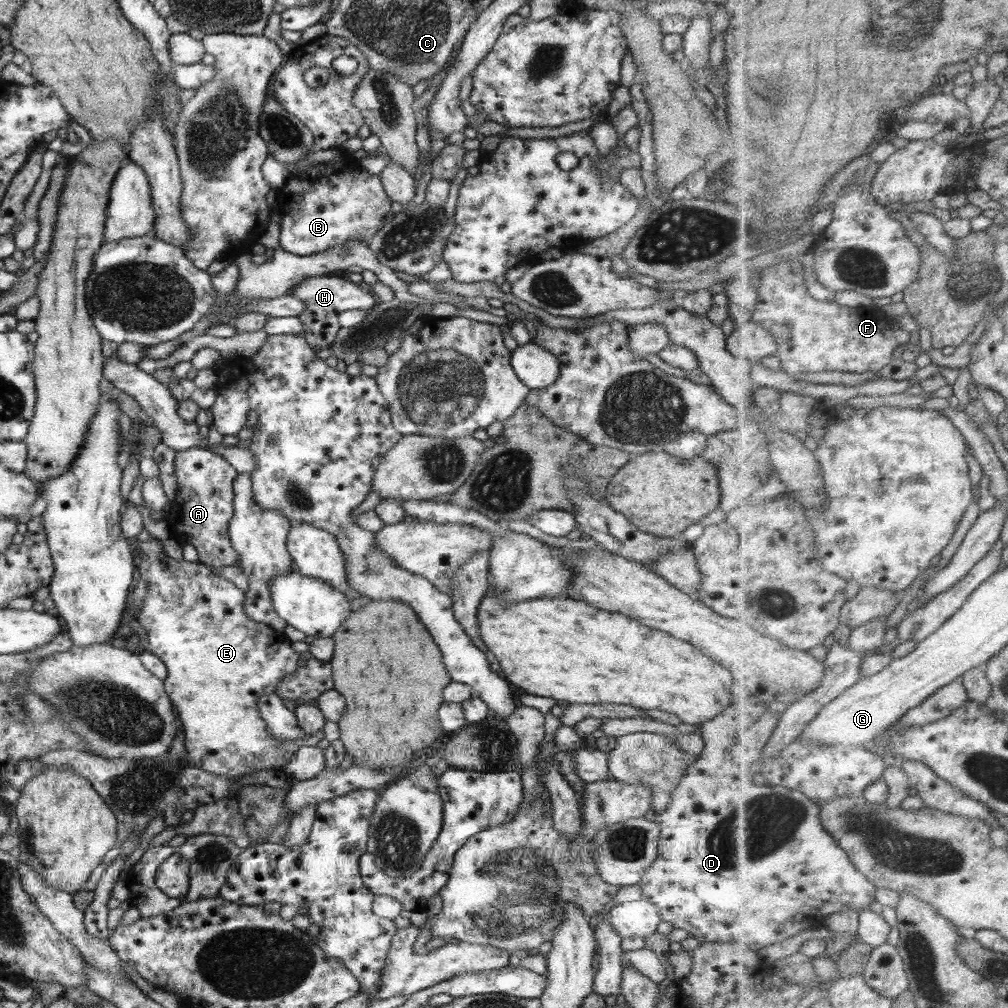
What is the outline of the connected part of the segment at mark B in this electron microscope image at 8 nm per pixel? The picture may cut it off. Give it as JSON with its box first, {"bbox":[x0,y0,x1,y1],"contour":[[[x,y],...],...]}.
{"bbox":[274,150,393,256],"contour":[[[339,150],[340,154],[333,160],[314,165],[305,164],[309,153],[300,156],[294,162],[298,176],[276,189],[274,209],[281,215],[279,244],[282,250],[312,256],[344,246],[350,240],[369,242],[391,213],[393,201],[386,195],[380,176],[364,172],[353,154]]]}

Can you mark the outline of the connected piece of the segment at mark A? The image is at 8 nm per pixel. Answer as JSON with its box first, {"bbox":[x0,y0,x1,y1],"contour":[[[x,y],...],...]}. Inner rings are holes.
{"bbox":[165,447,241,570],"contour":[[[196,447],[176,451],[174,474],[177,480],[176,497],[165,519],[170,537],[181,546],[190,543],[196,547],[198,562],[212,570],[224,566],[237,567],[237,552],[232,547],[228,525],[233,517],[233,486],[241,478],[239,472],[222,455]]]}

